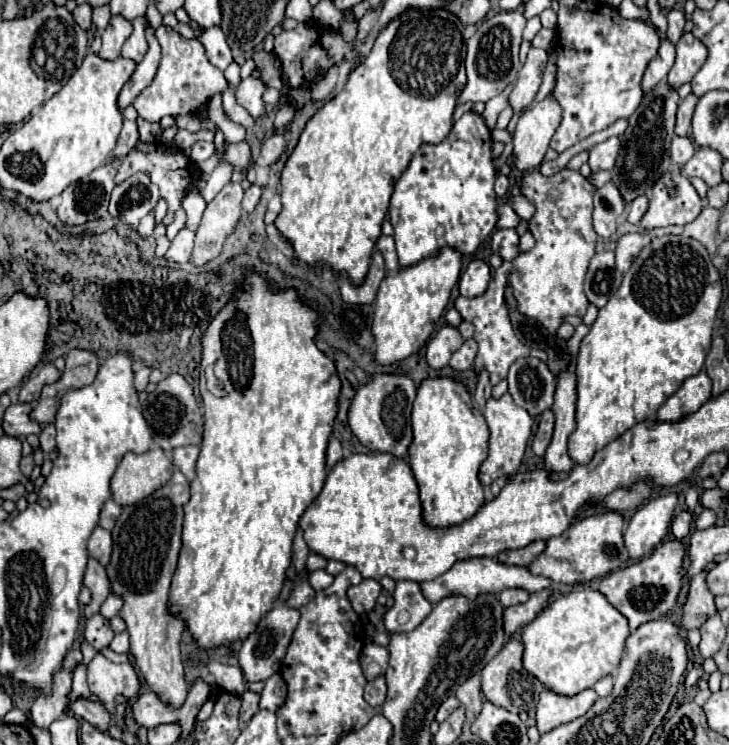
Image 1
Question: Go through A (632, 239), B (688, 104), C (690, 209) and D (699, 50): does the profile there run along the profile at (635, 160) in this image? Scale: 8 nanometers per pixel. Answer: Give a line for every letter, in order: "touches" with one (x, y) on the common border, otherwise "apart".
A: apart
B: touches (675, 116)
C: touches (660, 176)
D: touches (670, 84)

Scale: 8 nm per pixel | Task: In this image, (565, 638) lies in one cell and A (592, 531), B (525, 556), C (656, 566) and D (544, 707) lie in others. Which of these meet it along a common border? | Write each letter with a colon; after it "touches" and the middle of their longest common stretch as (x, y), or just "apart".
A: touches (578, 583)
B: apart
C: touches (615, 608)
D: touches (565, 694)

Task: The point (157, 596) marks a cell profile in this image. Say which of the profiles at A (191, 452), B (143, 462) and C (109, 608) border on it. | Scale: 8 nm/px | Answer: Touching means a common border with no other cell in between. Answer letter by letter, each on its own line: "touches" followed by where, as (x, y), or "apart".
A: touches (183, 475)
B: touches (151, 492)
C: touches (121, 597)

